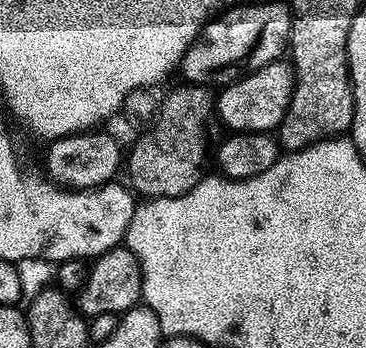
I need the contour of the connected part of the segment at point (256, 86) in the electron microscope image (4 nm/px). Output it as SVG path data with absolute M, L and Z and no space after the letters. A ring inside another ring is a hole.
M280 58L253 70L239 80L233 80L218 93L215 111L218 119L232 133L271 132L278 129L279 123L289 110L289 102L295 89L295 70L286 59Z

